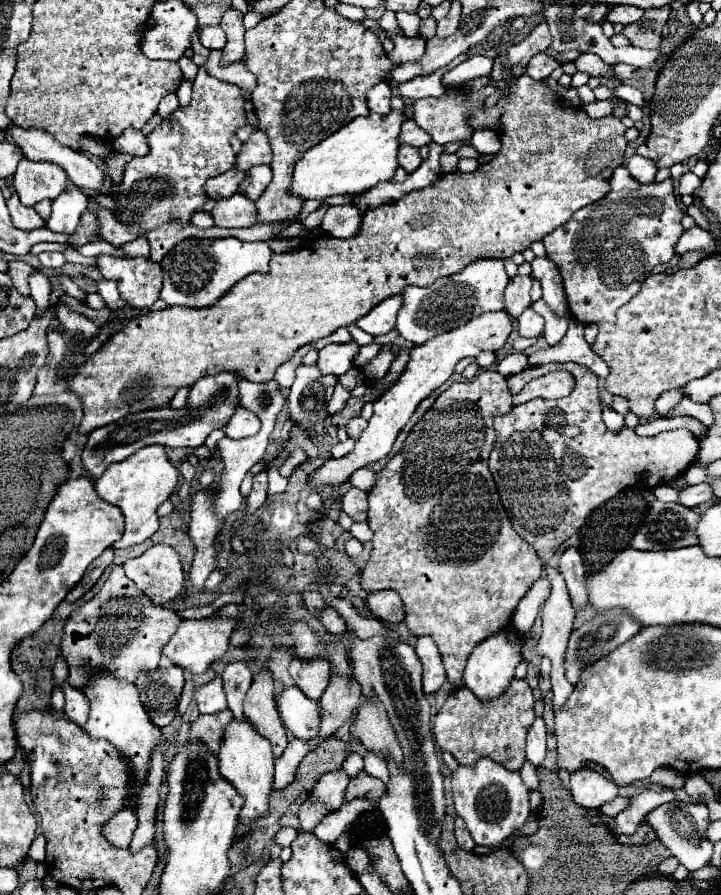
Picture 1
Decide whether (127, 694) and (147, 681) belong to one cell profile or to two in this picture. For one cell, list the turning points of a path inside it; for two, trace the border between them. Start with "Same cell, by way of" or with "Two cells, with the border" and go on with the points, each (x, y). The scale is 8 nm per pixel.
Two cells, with the border (134, 683), (139, 692), (140, 702), (144, 705), (152, 724), (161, 729)

